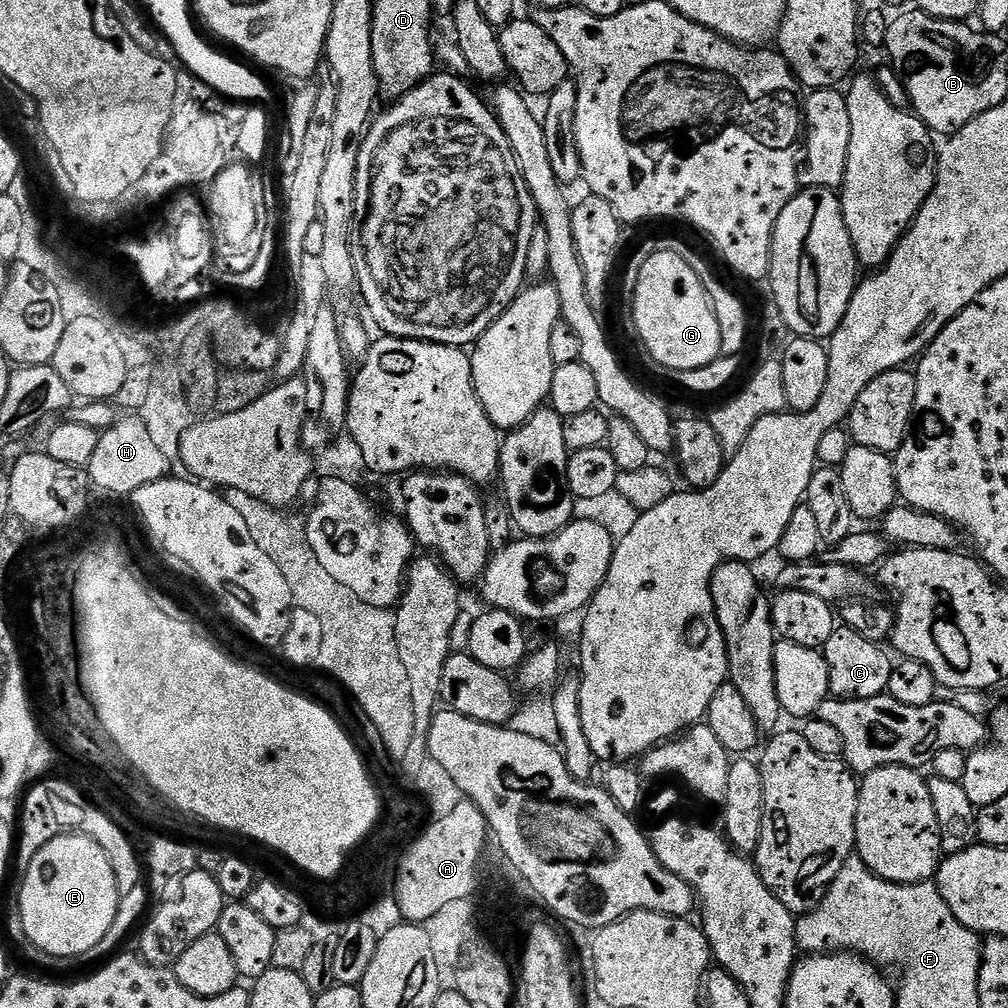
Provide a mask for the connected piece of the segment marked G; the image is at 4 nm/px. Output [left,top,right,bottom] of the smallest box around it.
[632,252,722,374]

